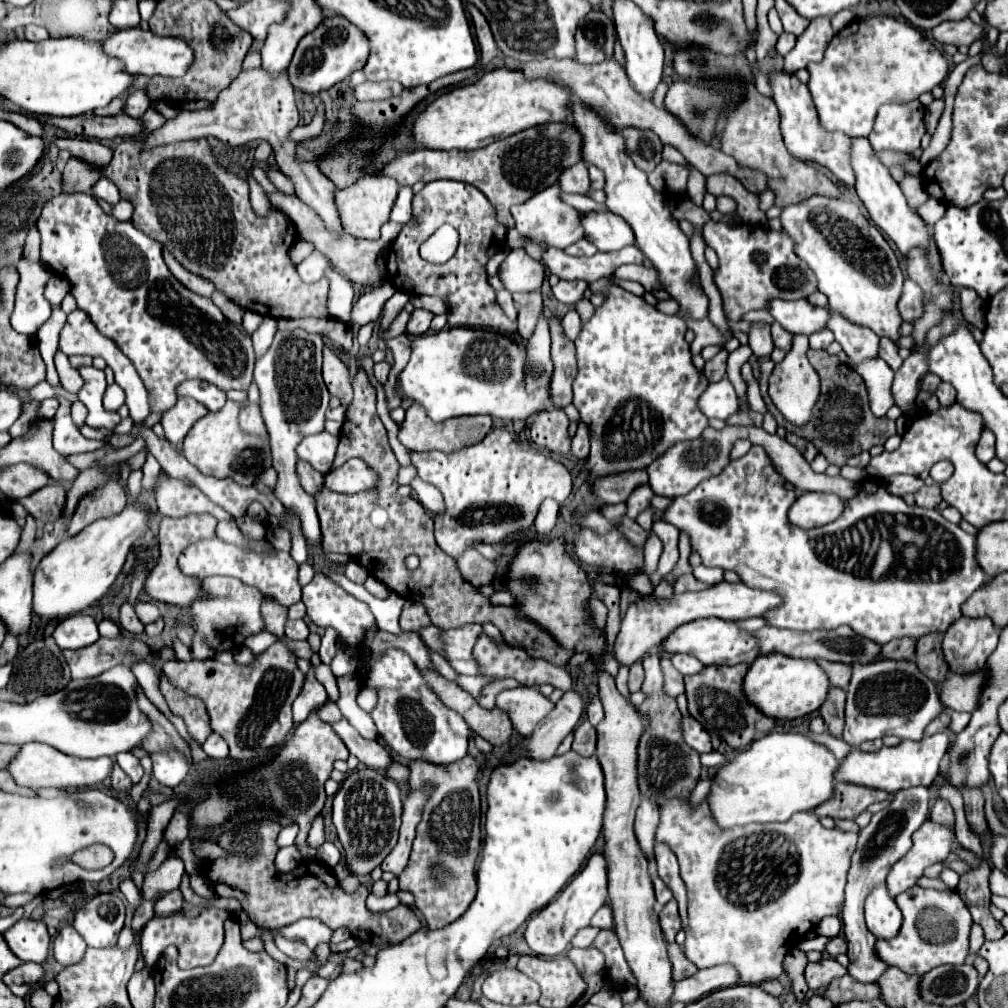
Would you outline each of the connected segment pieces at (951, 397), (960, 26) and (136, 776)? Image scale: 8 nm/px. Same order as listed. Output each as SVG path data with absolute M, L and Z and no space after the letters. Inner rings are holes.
M940 382L938 390L936 390L936 396L938 396L938 400L940 400L942 406L948 406L948 404L952 404L956 400L956 390L952 388L952 384Z
M960 20L960 22L944 22L938 24L930 34L938 44L954 44L954 46L970 46L974 40L982 36L982 26L974 24L972 20Z
M128 752L128 754L118 754L118 756L116 756L116 764L134 780L134 784L140 782L144 770L142 770L142 766L140 766L140 760L138 760L132 752Z

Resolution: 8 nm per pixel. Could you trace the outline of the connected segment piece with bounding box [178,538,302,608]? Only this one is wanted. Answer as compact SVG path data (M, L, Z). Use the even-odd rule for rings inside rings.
M210 538L210 540L200 540L200 542L188 546L180 554L178 566L180 566L182 574L192 576L200 582L208 576L234 576L248 586L256 586L264 596L274 598L284 608L296 604L302 598L302 588L298 584L298 564L292 560L292 556L288 552L282 552L276 548L272 548L270 554L262 554L262 552L254 552L250 548L226 544L220 538Z

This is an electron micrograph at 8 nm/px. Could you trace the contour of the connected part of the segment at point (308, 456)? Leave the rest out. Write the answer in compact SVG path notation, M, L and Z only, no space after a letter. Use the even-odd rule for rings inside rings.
M322 432L320 436L304 438L296 448L296 452L298 458L310 462L312 468L316 468L320 474L328 474L334 462L336 446L338 446L338 438L328 432Z

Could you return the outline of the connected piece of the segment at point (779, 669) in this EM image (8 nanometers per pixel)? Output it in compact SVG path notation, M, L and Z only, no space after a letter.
M782 652L758 656L744 678L744 692L748 692L748 700L752 700L752 704L762 712L768 712L768 716L780 716L780 720L792 720L820 710L828 696L828 688L828 674L816 660L792 658Z

